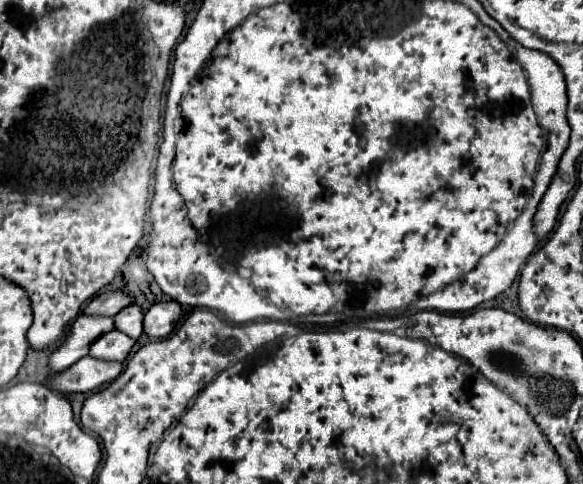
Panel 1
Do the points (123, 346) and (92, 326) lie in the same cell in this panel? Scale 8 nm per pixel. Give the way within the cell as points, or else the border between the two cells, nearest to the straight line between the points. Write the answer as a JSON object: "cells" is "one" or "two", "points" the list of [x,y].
{"cells":"two","points":[[89,354],[91,345],[101,335],[105,335],[105,333],[115,329]]}

